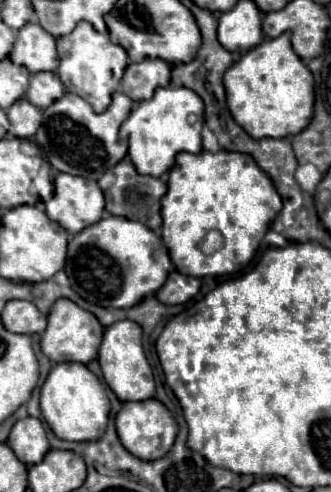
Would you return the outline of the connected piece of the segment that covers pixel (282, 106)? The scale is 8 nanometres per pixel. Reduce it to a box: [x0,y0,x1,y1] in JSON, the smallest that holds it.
[223,35,313,137]

